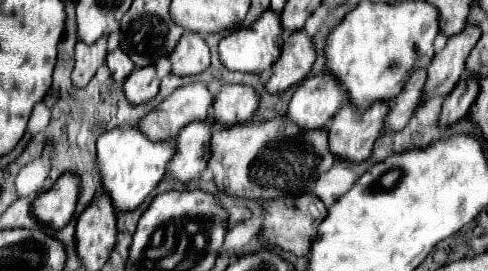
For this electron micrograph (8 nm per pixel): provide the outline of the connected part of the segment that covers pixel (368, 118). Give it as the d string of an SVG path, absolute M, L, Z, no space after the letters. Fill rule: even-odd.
M377 101L365 113L357 113L355 107L345 103L333 117L327 135L329 149L337 159L351 163L363 163L371 157L375 139L383 131L383 119L389 113L389 103Z

